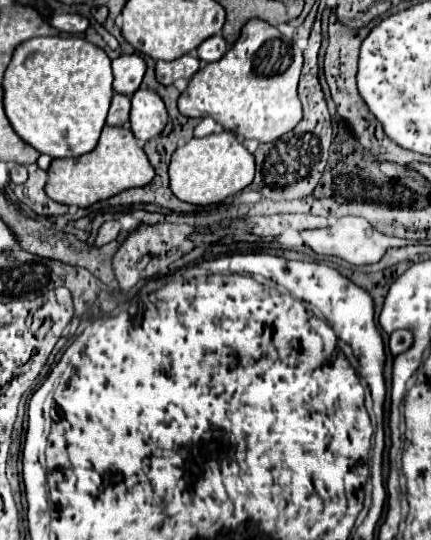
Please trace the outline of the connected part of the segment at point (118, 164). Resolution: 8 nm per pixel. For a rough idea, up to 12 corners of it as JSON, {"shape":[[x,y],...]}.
{"shape":[[131,129],[55,159],[45,185],[63,205],[91,207],[155,171]]}

